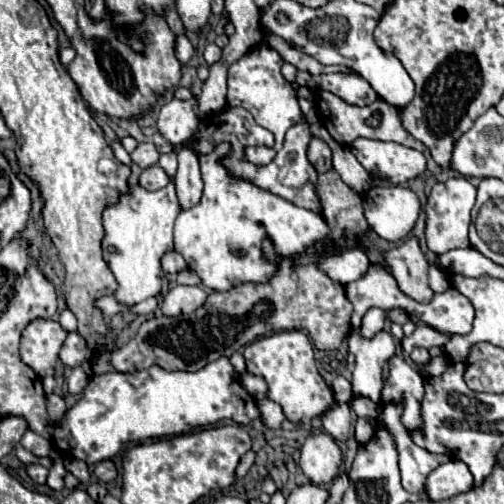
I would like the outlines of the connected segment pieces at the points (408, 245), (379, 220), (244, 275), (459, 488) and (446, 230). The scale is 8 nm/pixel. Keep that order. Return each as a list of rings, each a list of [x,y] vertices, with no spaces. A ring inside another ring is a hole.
[[[407,239],[403,245],[393,249],[393,257],[389,251],[383,253],[387,269],[395,275],[399,289],[415,299],[417,303],[429,303],[433,299],[433,291],[427,283],[427,261],[419,249],[417,239]]]
[[[375,185],[365,195],[365,219],[385,241],[405,239],[419,217],[419,197],[409,187]]]
[[[221,143],[211,155],[203,155],[203,197],[193,209],[181,211],[175,221],[175,251],[183,255],[189,269],[201,277],[203,285],[215,291],[229,291],[231,287],[245,281],[263,283],[273,275],[275,265],[265,263],[261,255],[265,235],[273,239],[275,251],[281,257],[301,253],[311,243],[329,237],[329,227],[321,219],[321,215],[297,207],[291,201],[277,197],[247,179],[233,177],[221,163],[229,153],[231,145]],[[233,249],[241,249],[245,251],[245,255],[235,257]]]
[[[451,459],[433,469],[425,481],[425,493],[431,501],[445,501],[473,487],[473,475],[463,461]]]
[[[453,177],[445,183],[437,183],[431,189],[425,206],[425,237],[427,247],[435,255],[443,255],[445,251],[469,247],[469,225],[471,225],[471,209],[475,205],[477,189],[465,177]]]

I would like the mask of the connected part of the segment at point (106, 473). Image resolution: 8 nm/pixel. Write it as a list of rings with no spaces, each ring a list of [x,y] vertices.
[[[101,461],[101,463],[97,463],[93,473],[95,473],[97,479],[103,481],[103,483],[109,483],[109,481],[113,481],[113,479],[117,477],[117,469],[115,469],[113,461]]]

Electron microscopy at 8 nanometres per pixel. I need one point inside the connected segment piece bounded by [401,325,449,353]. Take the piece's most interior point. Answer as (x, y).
(424, 336)

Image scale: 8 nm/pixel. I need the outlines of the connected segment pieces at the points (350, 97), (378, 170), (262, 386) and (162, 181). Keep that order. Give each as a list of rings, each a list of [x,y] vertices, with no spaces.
[[[299,71],[295,83],[305,85],[305,87],[325,87],[327,85],[329,89],[333,89],[333,94],[359,107],[371,105],[377,99],[377,93],[359,73],[329,73],[329,75],[315,77],[315,75]]]
[[[361,137],[355,139],[349,147],[371,175],[389,179],[395,185],[411,181],[423,175],[427,169],[423,153],[403,147],[399,143],[385,143]]]
[[[245,371],[245,373],[239,377],[239,381],[243,383],[243,387],[245,387],[257,401],[261,401],[261,399],[267,397],[267,383],[265,383],[265,379],[263,379],[261,375],[253,375],[253,373]]]
[[[151,165],[147,169],[143,169],[141,177],[139,177],[139,185],[147,191],[157,191],[161,187],[165,187],[171,179],[165,175],[165,171],[159,165]]]

